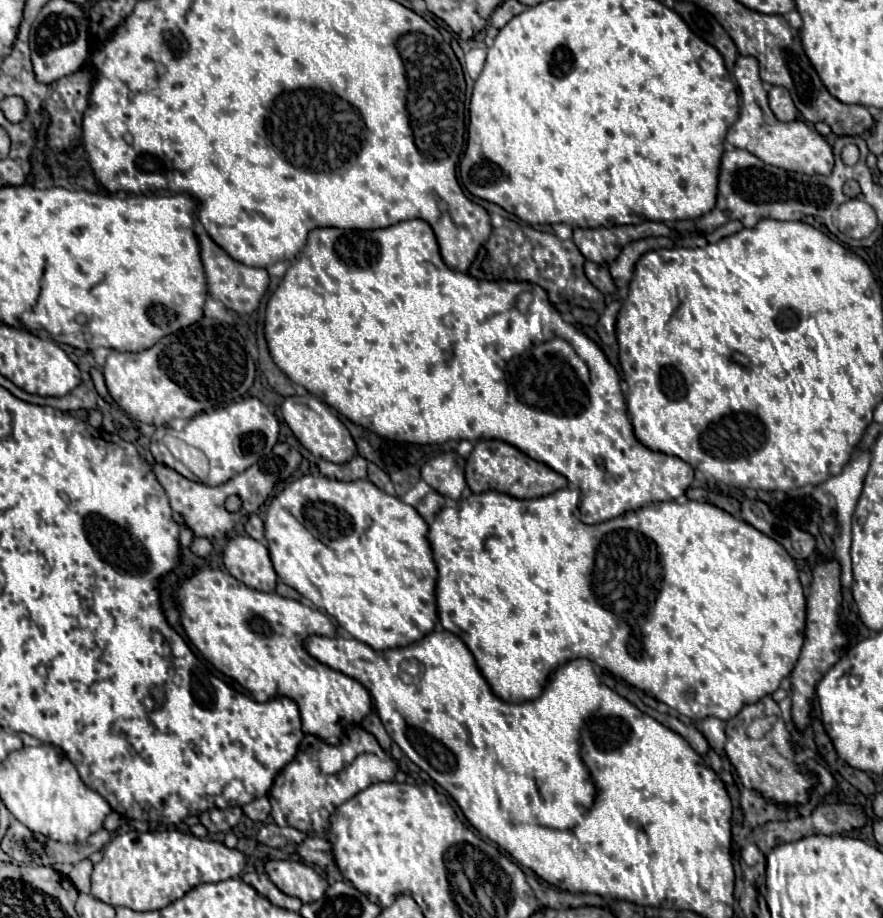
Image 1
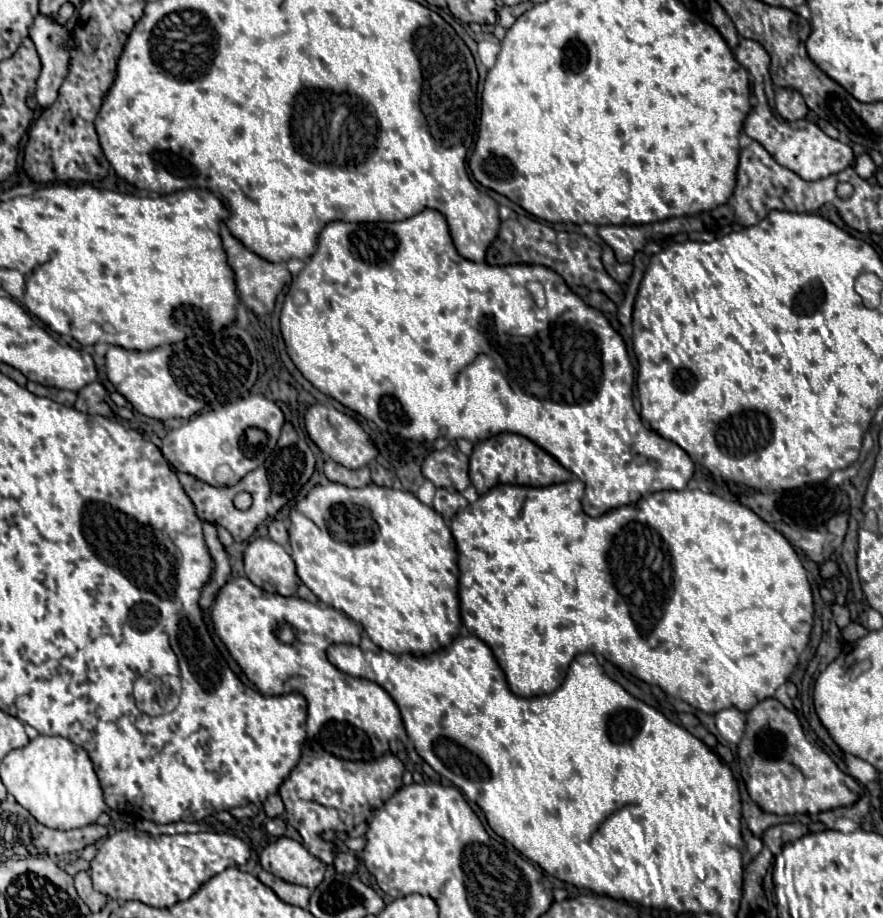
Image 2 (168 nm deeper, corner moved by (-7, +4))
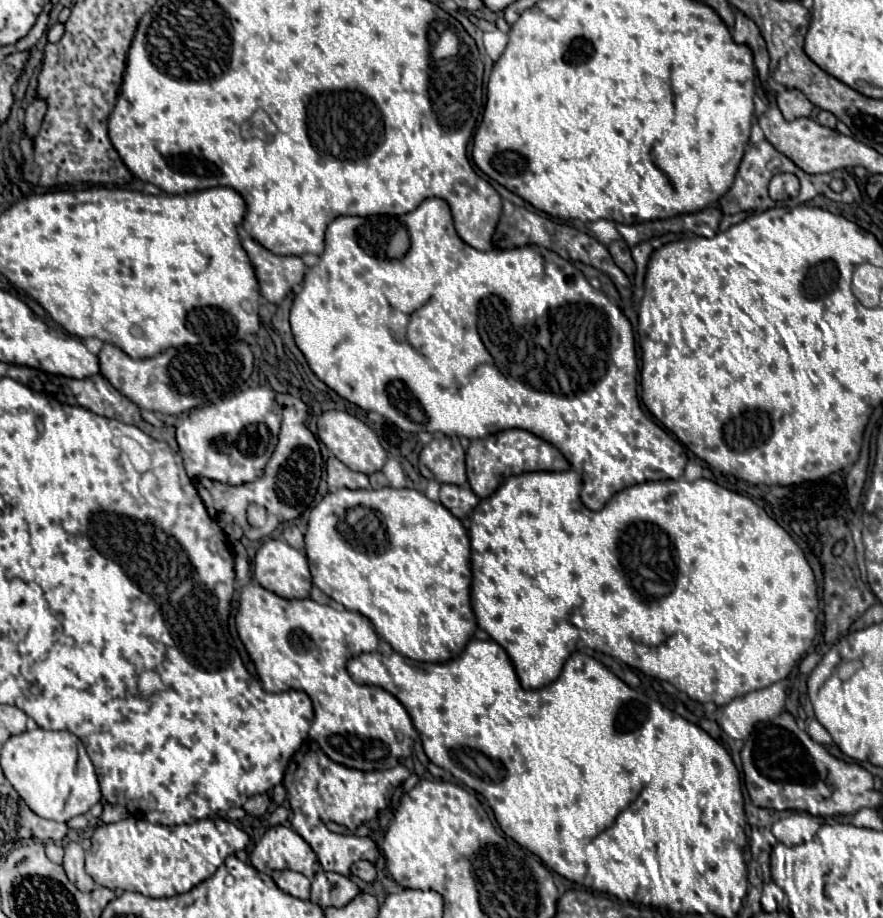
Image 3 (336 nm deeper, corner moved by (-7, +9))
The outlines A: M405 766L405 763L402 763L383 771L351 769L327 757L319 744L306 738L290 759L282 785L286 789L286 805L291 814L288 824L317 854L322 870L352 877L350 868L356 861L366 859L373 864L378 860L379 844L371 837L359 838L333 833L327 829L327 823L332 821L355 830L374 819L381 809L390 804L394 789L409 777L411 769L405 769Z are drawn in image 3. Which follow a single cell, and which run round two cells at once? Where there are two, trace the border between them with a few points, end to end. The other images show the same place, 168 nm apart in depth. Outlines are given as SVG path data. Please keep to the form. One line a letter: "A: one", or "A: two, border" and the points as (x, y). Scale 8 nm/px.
A: one

